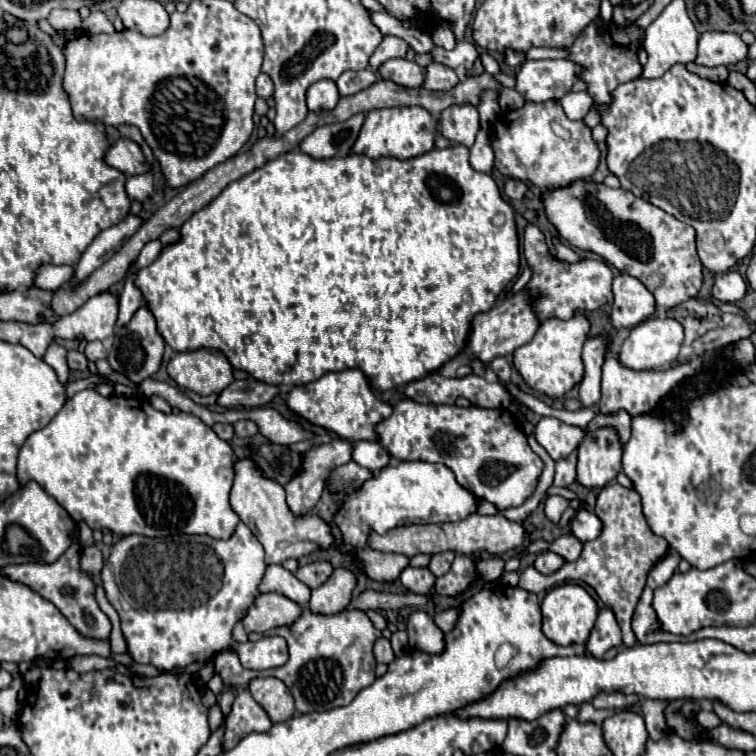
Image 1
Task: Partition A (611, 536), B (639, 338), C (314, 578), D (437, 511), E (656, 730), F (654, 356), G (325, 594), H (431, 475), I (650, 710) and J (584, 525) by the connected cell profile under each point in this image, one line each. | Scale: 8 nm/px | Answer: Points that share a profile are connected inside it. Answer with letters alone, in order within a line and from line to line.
A
B F
C
D H
E I
G
J

